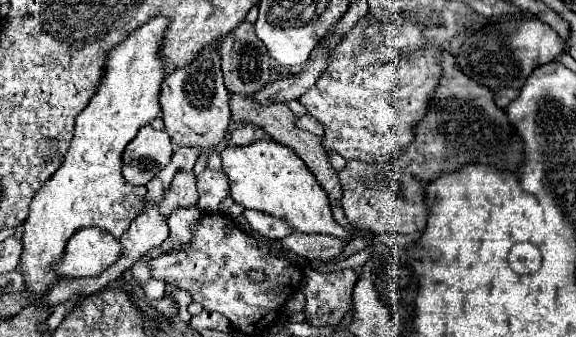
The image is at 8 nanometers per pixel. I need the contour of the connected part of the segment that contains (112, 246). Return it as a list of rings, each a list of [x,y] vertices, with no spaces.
[[[86,227],[74,233],[66,245],[64,261],[54,269],[64,277],[98,277],[122,255],[120,239],[100,227]]]

